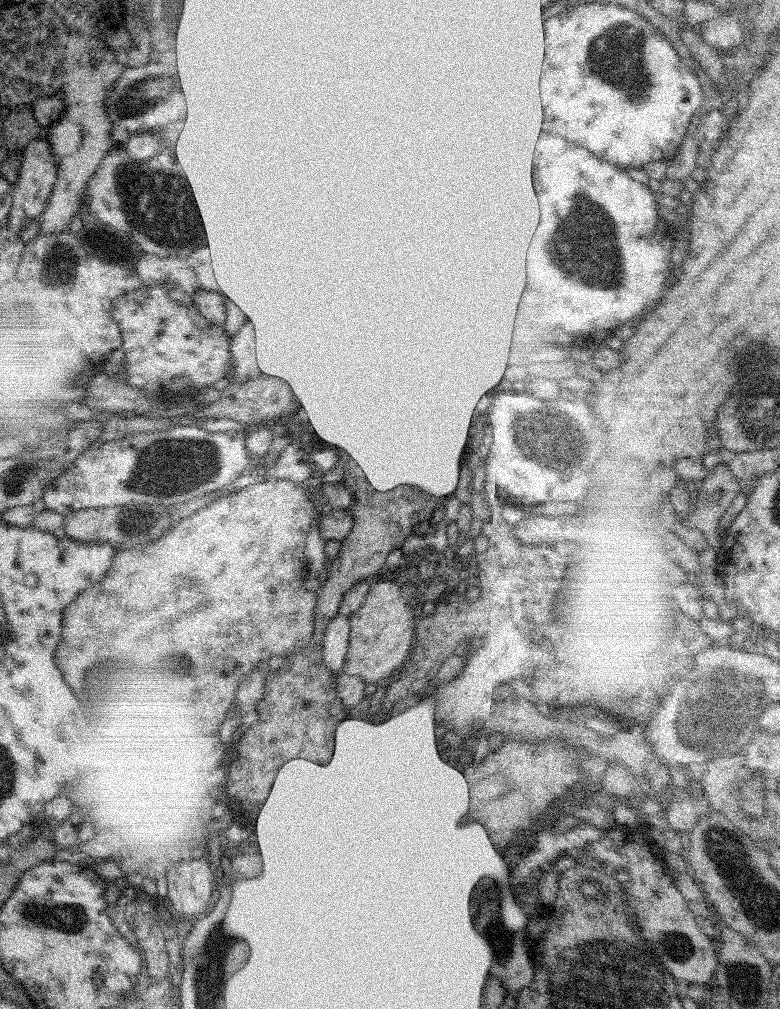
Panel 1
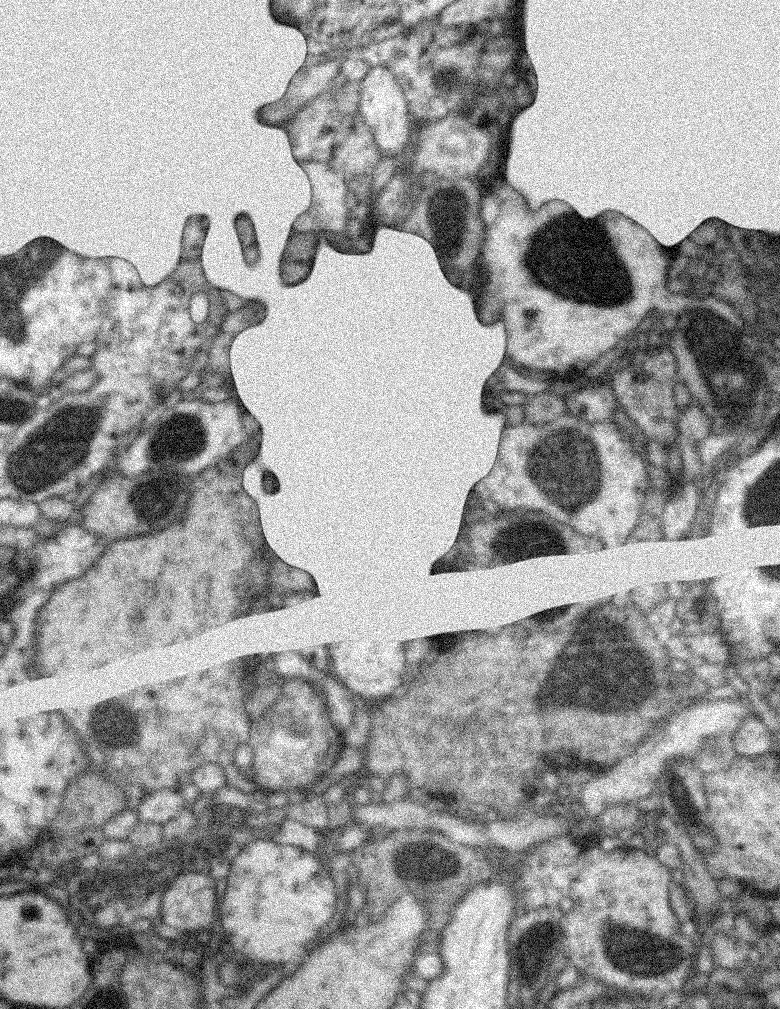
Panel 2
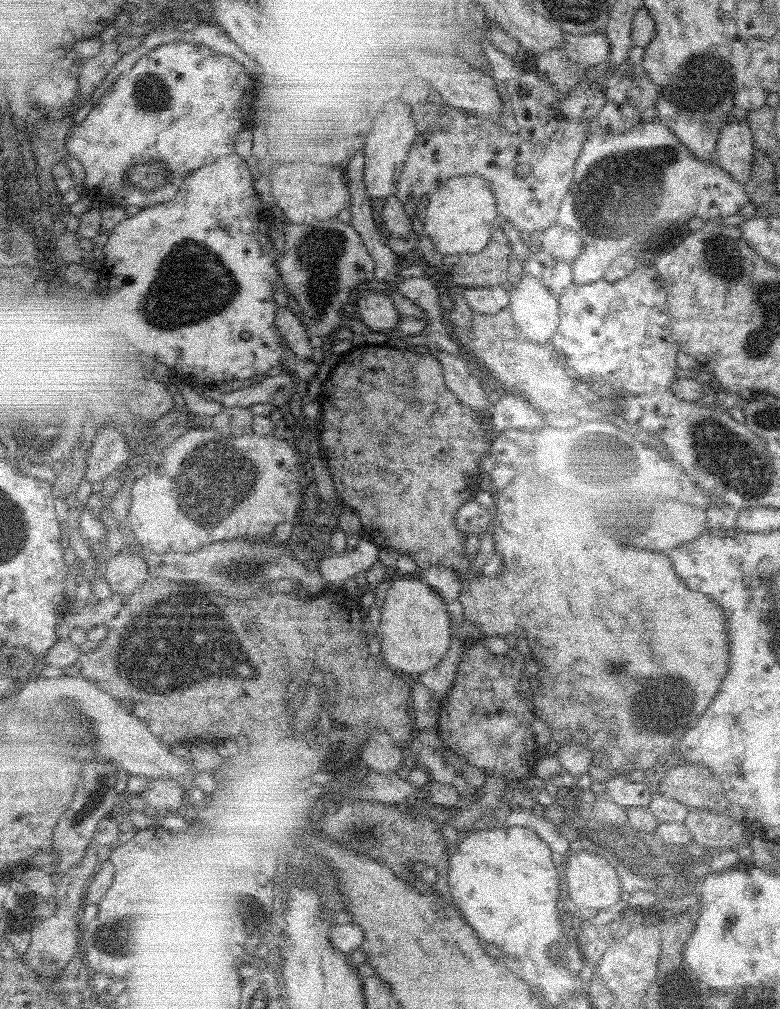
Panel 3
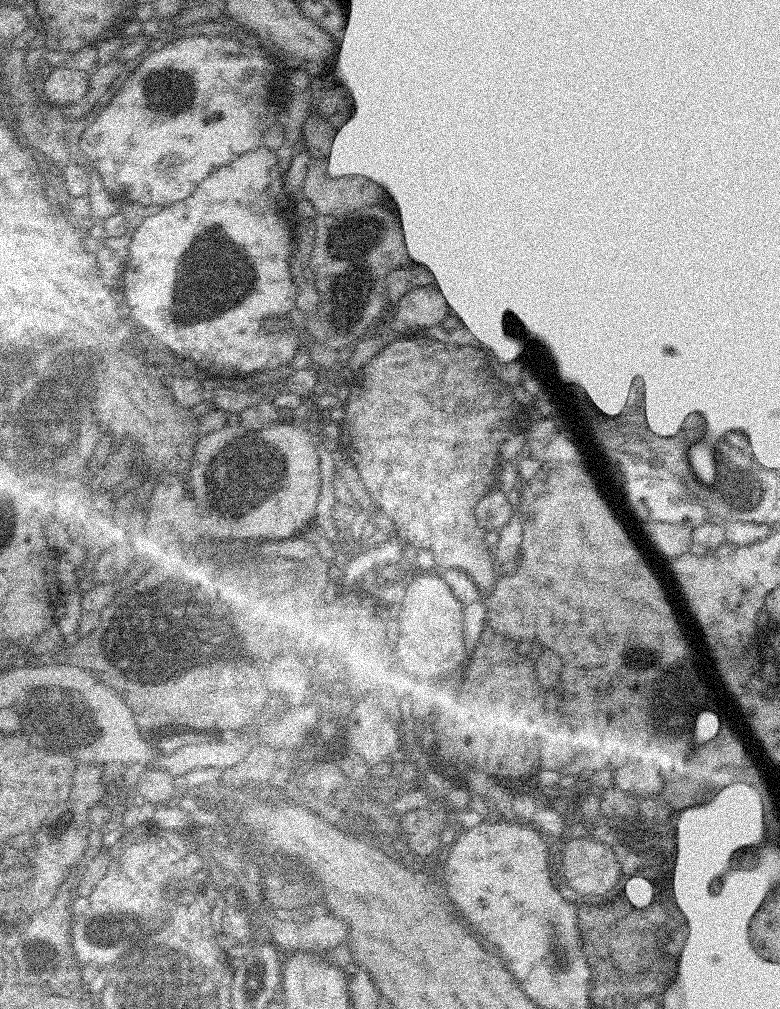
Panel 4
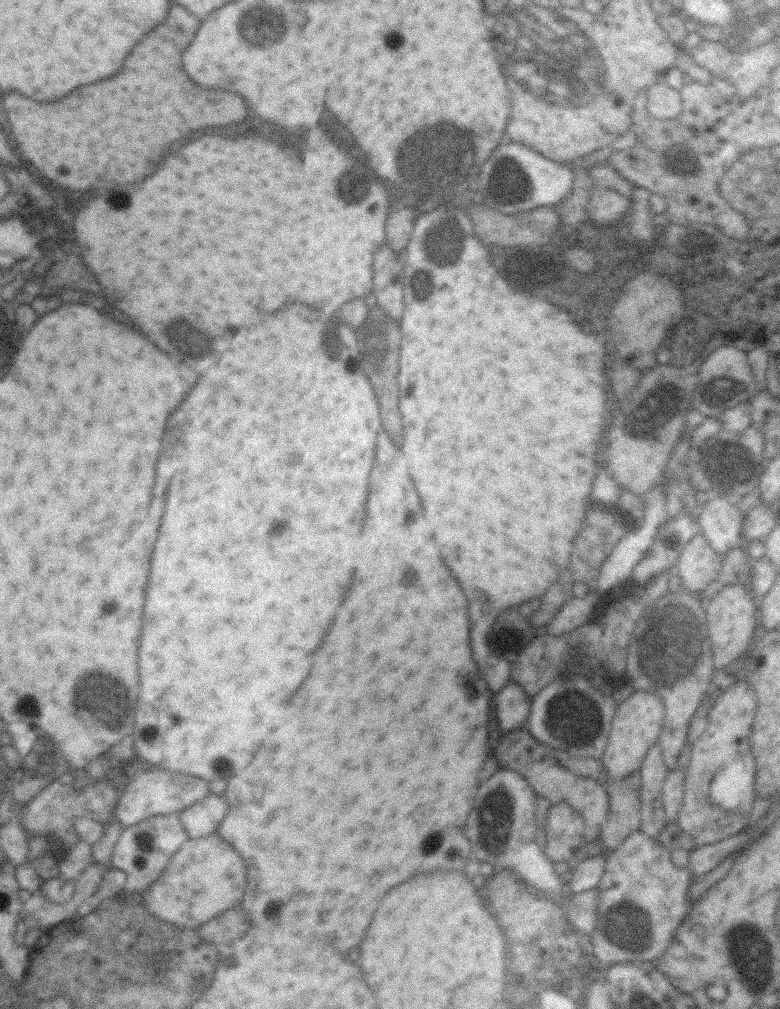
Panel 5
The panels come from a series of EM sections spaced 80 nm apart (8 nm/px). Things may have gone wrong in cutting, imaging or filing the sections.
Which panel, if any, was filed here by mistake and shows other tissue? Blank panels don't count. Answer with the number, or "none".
5

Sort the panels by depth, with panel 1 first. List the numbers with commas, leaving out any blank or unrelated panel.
1, 4, 3, 2

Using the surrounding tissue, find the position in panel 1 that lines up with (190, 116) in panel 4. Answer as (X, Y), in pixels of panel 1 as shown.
(596, 84)

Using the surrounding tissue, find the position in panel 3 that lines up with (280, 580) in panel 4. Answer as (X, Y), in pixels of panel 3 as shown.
(259, 580)

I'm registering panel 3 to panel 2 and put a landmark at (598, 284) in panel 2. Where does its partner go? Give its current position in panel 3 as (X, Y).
(175, 310)

